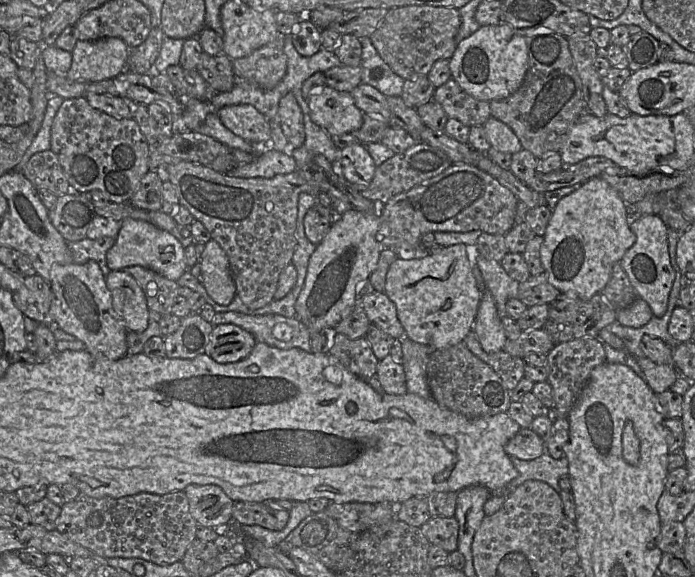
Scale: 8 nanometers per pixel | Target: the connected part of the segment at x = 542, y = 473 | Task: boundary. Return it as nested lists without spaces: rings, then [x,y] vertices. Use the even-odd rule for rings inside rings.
[[[545,451],[541,456],[533,460],[521,460],[510,456],[513,465],[518,471],[518,476],[507,485],[507,494],[516,489],[522,483],[529,480],[539,480],[549,484],[558,493],[561,490],[559,480],[567,476],[568,460],[567,457],[554,459]]]

